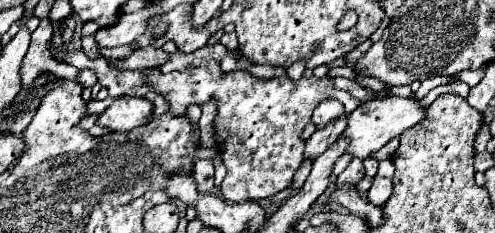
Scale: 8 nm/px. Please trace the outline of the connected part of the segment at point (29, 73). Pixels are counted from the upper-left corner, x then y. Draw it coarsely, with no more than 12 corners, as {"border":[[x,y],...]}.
{"border":[[43,19],[31,35],[31,47],[21,63],[23,83],[41,73],[75,81],[79,71],[53,59],[51,21]]}

